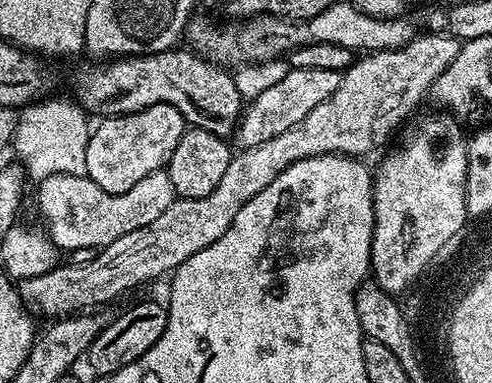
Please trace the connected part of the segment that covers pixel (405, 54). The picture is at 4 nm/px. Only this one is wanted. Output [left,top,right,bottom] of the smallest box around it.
[18,31,463,319]

